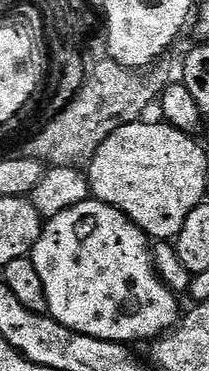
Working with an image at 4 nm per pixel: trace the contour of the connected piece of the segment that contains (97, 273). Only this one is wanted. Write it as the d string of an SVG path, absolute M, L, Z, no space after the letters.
M91 199L84 203L76 203L76 207L68 207L68 211L60 211L60 215L49 218L42 226L42 234L40 239L36 239L36 247L30 252L29 259L36 267L36 275L40 275L40 279L44 283L44 295L48 295L49 316L54 317L64 327L68 327L80 335L119 343L131 343L130 341L150 343L169 333L180 320L180 312L178 313L179 298L162 282L162 276L156 271L152 245L146 234L140 227L133 225L120 210L111 205L105 205L103 201Z

